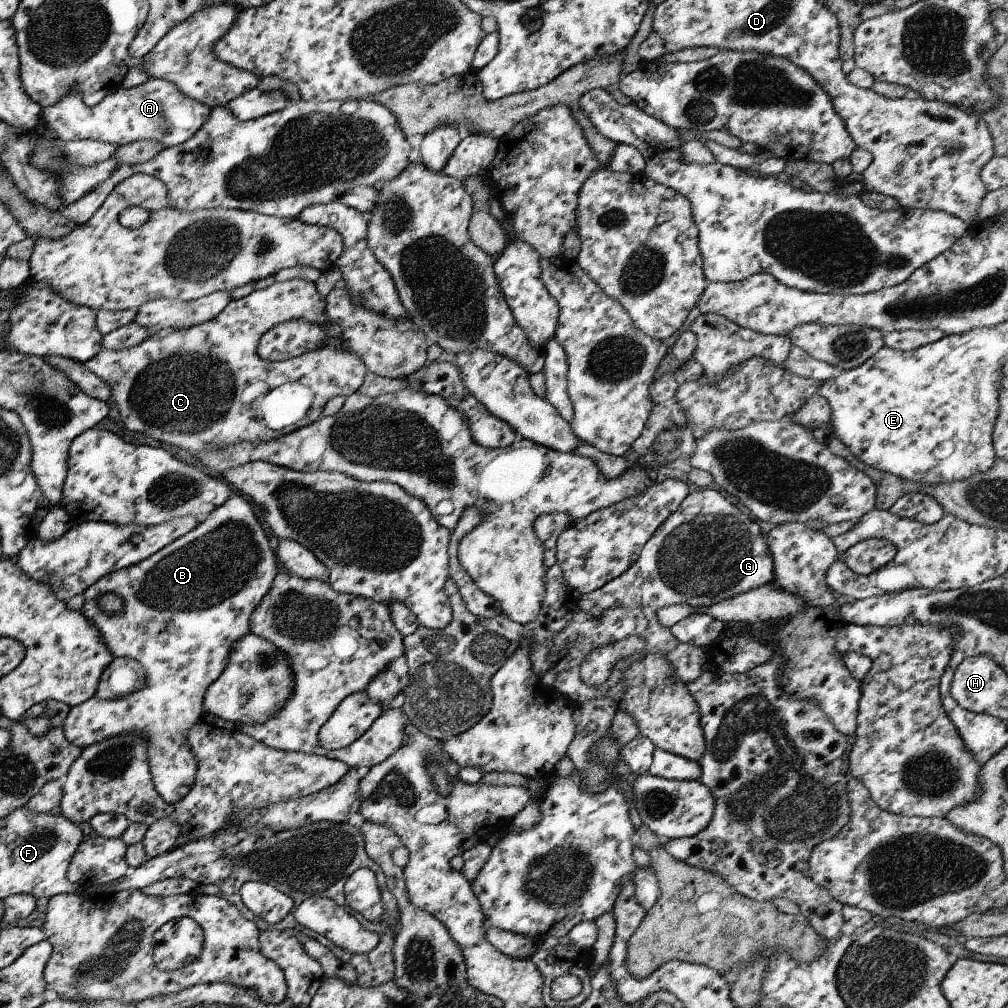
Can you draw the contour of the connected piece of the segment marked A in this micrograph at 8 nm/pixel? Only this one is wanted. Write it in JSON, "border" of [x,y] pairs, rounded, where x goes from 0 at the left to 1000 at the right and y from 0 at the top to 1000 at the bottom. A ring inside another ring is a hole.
{"border":[[[148,76],[135,86],[118,87],[104,94],[95,104],[87,106],[77,90],[66,91],[53,105],[45,106],[40,117],[45,127],[56,133],[62,140],[90,138],[113,144],[128,143],[134,139],[154,139],[162,148],[179,144],[203,121],[208,107],[189,99],[164,78]]]}

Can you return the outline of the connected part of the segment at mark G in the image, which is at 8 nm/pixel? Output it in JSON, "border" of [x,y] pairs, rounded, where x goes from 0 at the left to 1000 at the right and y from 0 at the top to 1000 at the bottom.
{"border":[[[707,484],[686,485],[684,490],[649,527],[640,538],[632,556],[620,567],[607,573],[589,586],[574,590],[571,601],[592,614],[601,605],[618,602],[646,602],[652,604],[684,598],[687,602],[700,602],[708,597],[725,593],[728,589],[764,579],[767,573],[764,553],[753,522],[722,498]]]}

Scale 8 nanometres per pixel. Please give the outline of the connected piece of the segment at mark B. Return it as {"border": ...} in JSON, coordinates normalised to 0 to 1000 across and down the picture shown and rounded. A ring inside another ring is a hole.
{"border":[[[231,488],[219,502],[211,505],[202,515],[198,514],[197,520],[191,523],[186,530],[175,534],[171,539],[165,540],[162,544],[159,544],[156,548],[153,548],[150,552],[138,557],[136,560],[113,565],[112,567],[101,571],[96,577],[87,581],[81,587],[83,596],[78,605],[80,606],[80,609],[83,609],[84,613],[88,614],[89,618],[92,618],[96,622],[96,625],[103,635],[104,641],[109,645],[112,653],[126,652],[136,656],[141,661],[144,668],[144,679],[140,685],[137,685],[132,688],[127,688],[125,691],[119,693],[102,694],[92,690],[88,694],[70,701],[66,710],[63,712],[62,720],[63,731],[66,736],[73,738],[77,743],[83,743],[88,739],[118,729],[137,729],[145,736],[145,753],[153,783],[165,797],[176,796],[188,786],[188,780],[192,775],[195,757],[190,744],[187,741],[187,730],[185,727],[190,722],[193,716],[195,716],[195,713],[198,712],[199,708],[201,708],[199,699],[203,684],[217,671],[217,669],[219,669],[231,637],[237,635],[242,629],[247,628],[247,610],[251,607],[251,604],[255,599],[257,599],[259,593],[265,589],[270,575],[275,569],[276,560],[273,559],[273,549],[267,543],[265,532],[261,529],[259,522],[251,510],[249,502],[244,496],[241,496],[238,490]],[[106,588],[113,589],[114,592],[118,592],[122,595],[123,604],[119,608],[107,610],[97,602],[97,593]]]}

